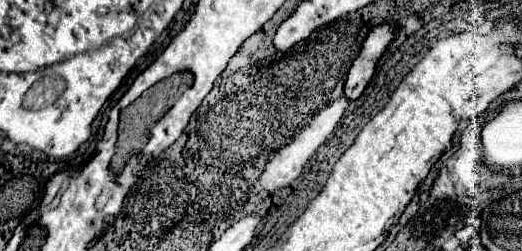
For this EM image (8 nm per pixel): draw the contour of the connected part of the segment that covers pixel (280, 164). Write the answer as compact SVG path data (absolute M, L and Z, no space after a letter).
M344 95L338 97L336 101L332 101L332 103L330 103L328 107L324 107L318 115L314 115L314 119L310 121L310 125L306 125L306 127L298 133L298 137L294 137L294 141L292 141L290 145L282 147L282 149L276 153L276 157L274 157L272 161L268 161L268 165L266 165L266 169L264 169L262 177L260 177L260 183L262 183L262 187L268 191L268 195L272 195L272 193L274 193L276 189L280 189L280 187L290 185L294 179L300 177L304 165L310 161L310 157L316 153L316 149L318 149L320 145L324 145L324 141L326 141L328 135L334 131L334 127L338 125L340 117L342 117L344 111L348 109L348 105L350 105L350 99L344 97Z

